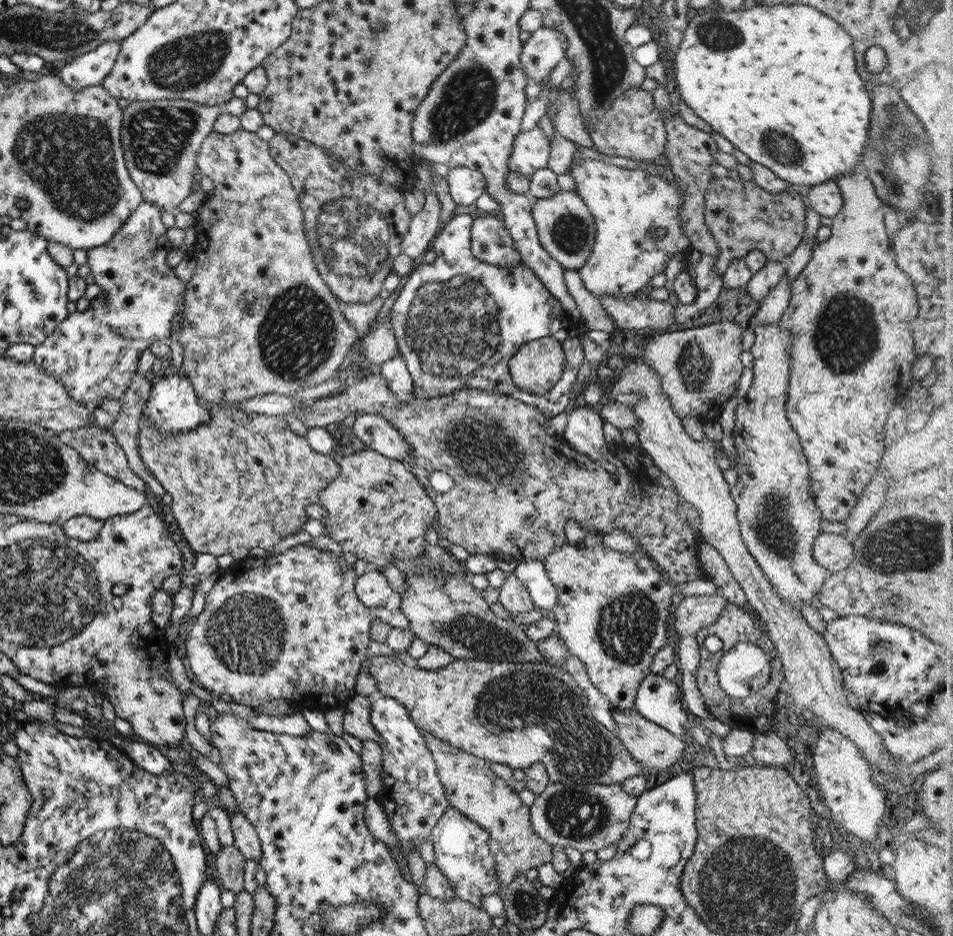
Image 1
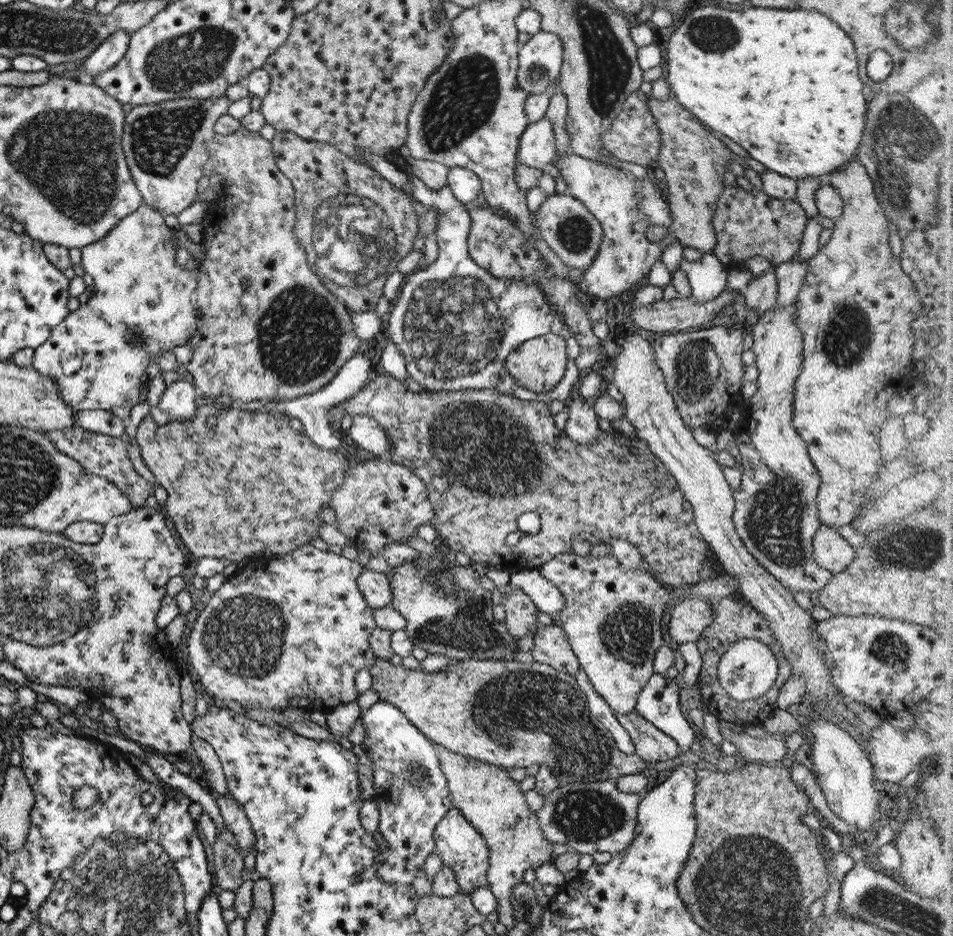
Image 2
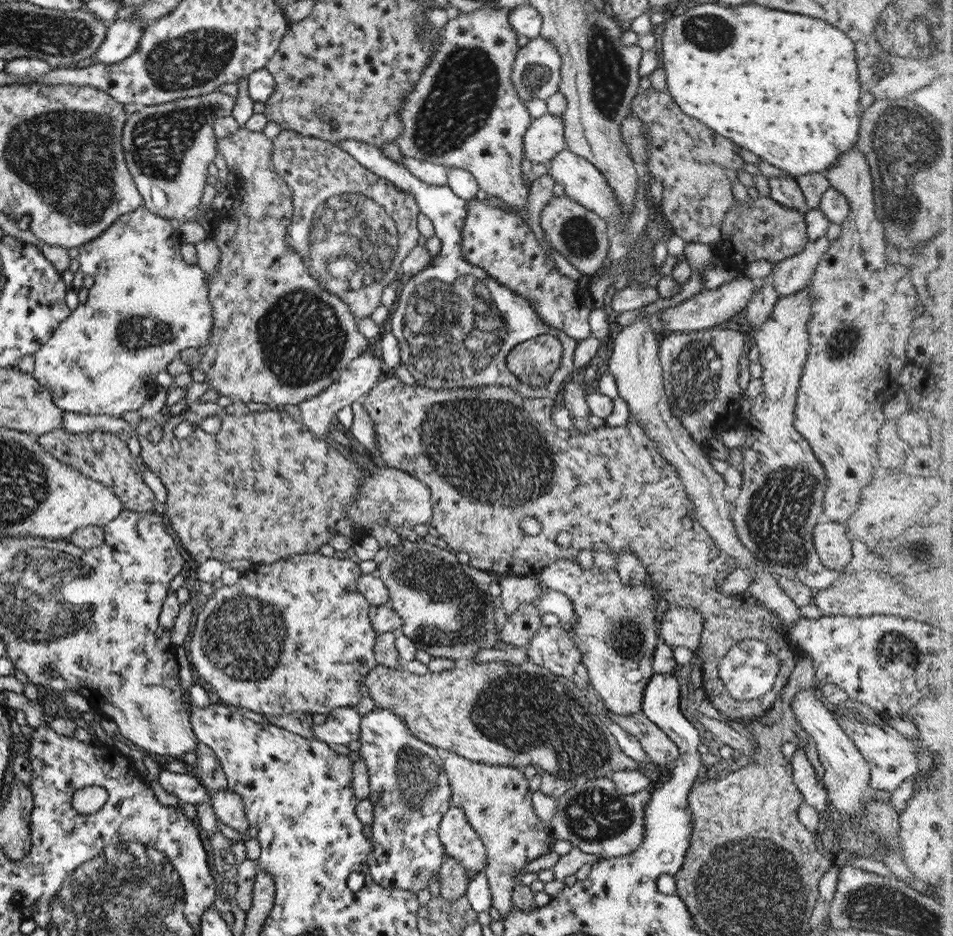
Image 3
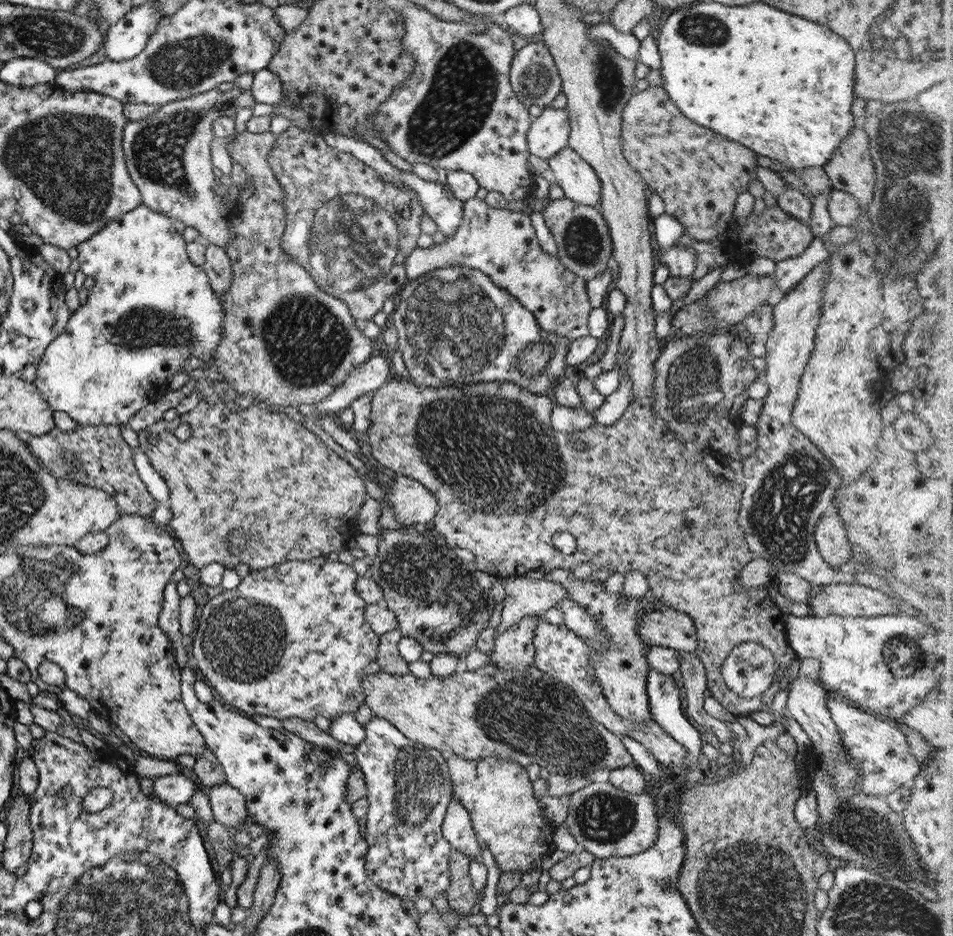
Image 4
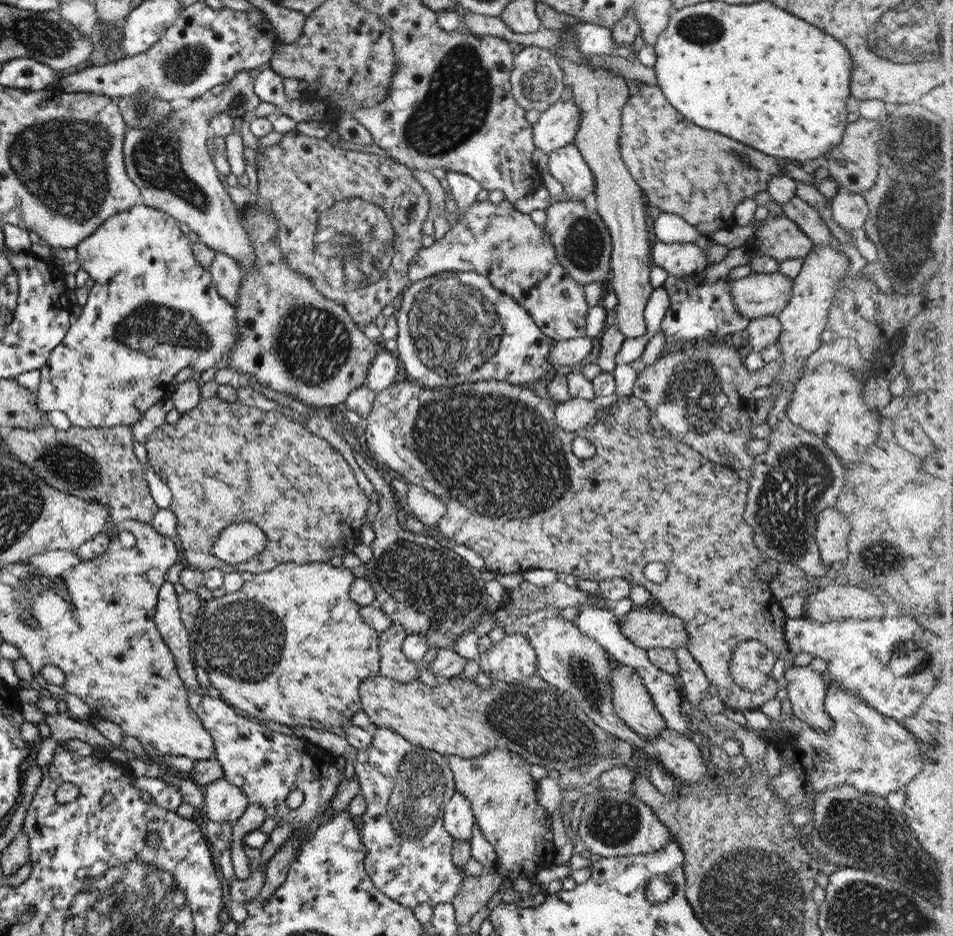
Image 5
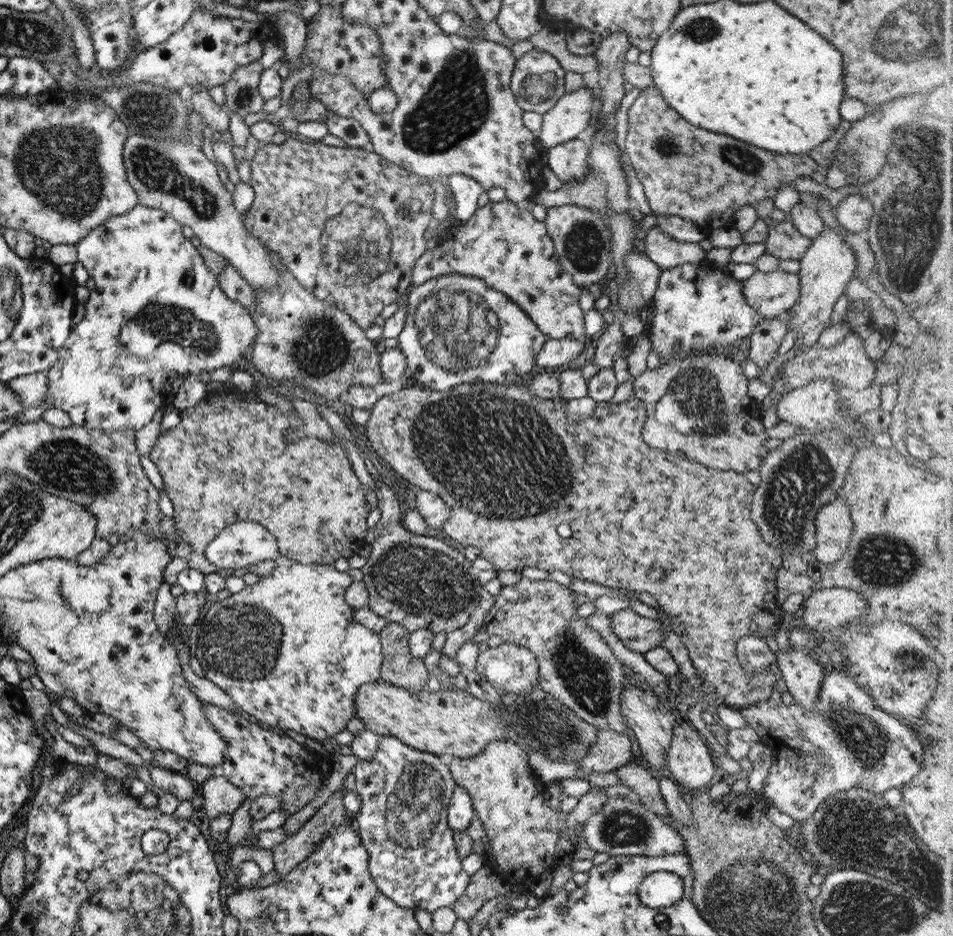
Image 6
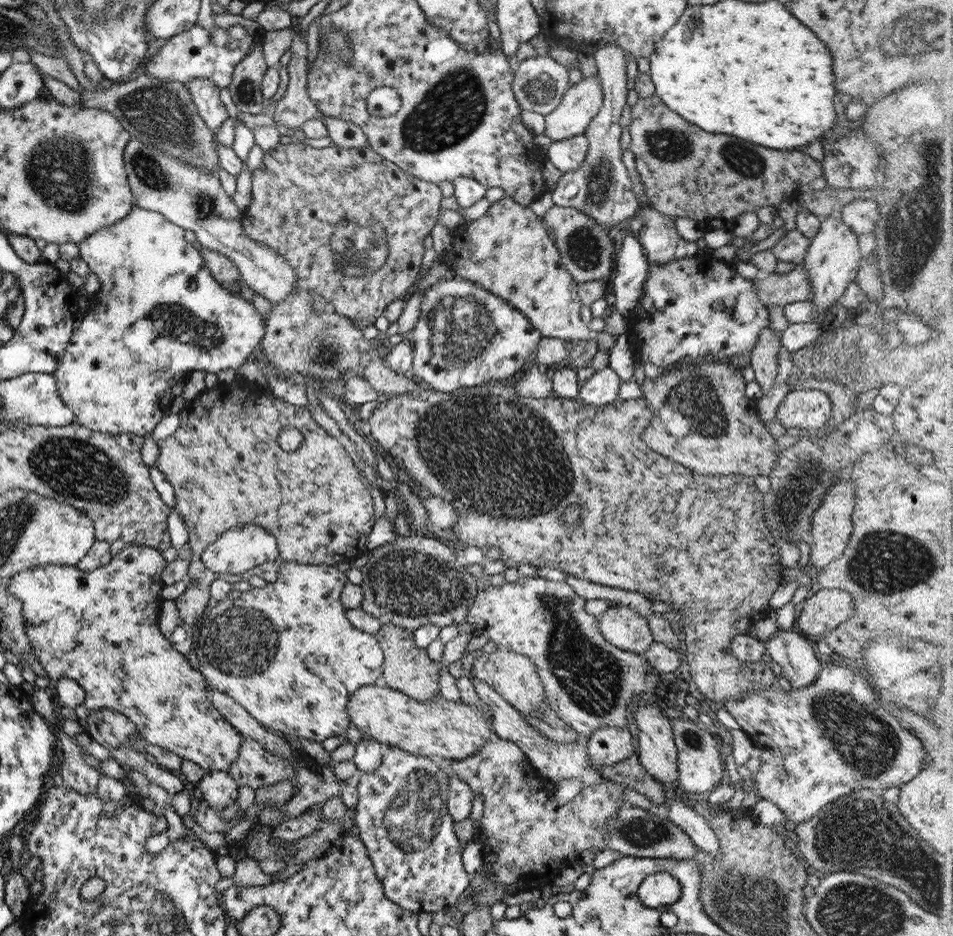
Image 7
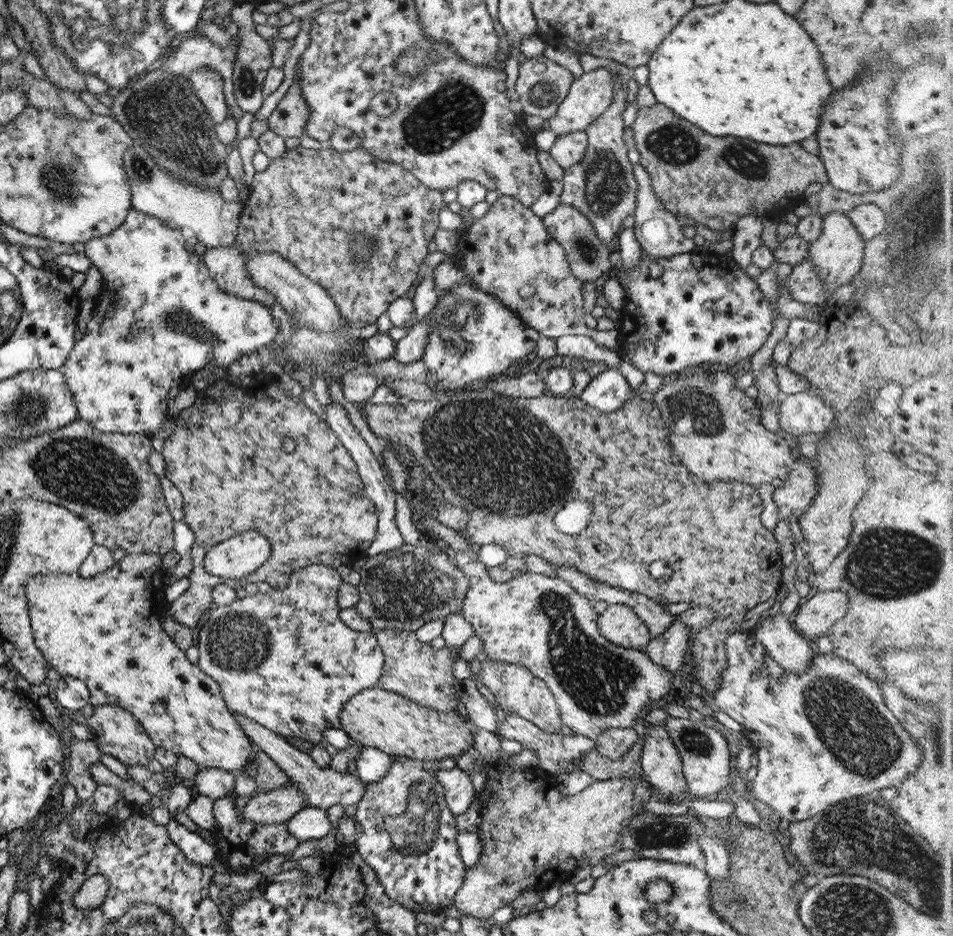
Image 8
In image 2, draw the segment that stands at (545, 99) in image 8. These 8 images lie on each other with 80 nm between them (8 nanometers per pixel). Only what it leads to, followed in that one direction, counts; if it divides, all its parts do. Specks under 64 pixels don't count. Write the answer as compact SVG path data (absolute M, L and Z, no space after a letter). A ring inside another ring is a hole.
M540 30L519 45L517 58L517 86L528 95L541 94L560 73L560 40L554 34Z

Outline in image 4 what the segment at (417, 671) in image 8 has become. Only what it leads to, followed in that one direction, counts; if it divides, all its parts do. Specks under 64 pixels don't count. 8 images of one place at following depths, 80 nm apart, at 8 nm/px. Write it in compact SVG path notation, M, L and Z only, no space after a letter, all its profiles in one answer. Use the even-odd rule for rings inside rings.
M398 628L388 630L378 636L376 661L380 671L385 674L409 673L407 663L398 655L397 643L401 637L401 631Z

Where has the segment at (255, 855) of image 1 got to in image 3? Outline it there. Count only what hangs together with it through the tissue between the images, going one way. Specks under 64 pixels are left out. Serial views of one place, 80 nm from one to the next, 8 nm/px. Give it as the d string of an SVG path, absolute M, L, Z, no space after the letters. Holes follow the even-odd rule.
M228 789L212 791L210 792L210 798L210 806L214 816L225 826L235 830L241 836L241 841L246 841L246 831L249 828L249 824L244 814L241 798Z

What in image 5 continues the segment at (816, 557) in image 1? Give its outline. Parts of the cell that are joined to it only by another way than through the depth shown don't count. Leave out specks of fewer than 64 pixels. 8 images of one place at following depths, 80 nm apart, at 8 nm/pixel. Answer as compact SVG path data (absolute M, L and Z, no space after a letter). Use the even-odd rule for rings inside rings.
M834 506L824 508L817 515L813 538L823 562L836 566L844 560L848 553L849 531L847 519Z

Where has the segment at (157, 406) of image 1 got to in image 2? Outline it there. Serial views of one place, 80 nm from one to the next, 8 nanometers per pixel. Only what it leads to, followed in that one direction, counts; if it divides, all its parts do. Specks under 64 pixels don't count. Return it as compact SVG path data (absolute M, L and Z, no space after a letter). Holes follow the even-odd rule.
M179 378L165 386L158 408L167 414L169 422L185 422L195 412L194 384Z

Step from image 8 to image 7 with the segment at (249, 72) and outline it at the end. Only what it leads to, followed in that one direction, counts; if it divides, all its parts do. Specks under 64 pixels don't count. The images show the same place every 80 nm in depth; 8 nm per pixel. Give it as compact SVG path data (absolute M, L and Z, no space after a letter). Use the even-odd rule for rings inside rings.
M259 43L251 45L247 54L234 66L231 83L227 88L237 111L249 114L262 112L260 83L268 67L262 53L262 45Z

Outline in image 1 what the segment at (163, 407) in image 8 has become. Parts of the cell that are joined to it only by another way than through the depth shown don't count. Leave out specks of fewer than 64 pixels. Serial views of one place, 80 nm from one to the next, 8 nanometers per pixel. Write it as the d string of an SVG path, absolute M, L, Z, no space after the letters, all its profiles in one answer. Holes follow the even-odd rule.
M144 201L128 214L110 241L85 251L86 265L95 285L103 292L105 300L93 299L83 312L73 312L59 322L53 333L34 346L32 362L58 379L70 398L89 410L97 408L106 398L120 400L137 371L139 357L153 342L171 339L171 321L175 314L183 318L183 292L185 284L178 278L183 271L165 263L165 255L171 248L165 237L166 228L161 223L160 210Z

